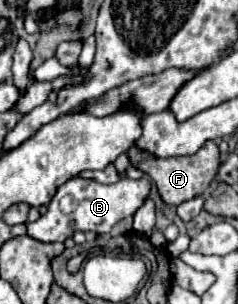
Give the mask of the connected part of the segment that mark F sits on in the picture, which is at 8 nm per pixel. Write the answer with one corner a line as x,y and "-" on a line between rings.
206,142
192,156
176,156
176,158
150,156
148,160
142,160
142,162
140,162
140,150
136,146
132,146
128,150
128,158
130,158
132,166
136,166
138,170
142,170
144,174
150,176
150,180
156,184
164,204
170,204
170,206
178,206
186,200
192,200
192,198
204,194
208,190
210,182
214,180
214,176
218,174
218,166
220,166
220,152
218,152
216,142

